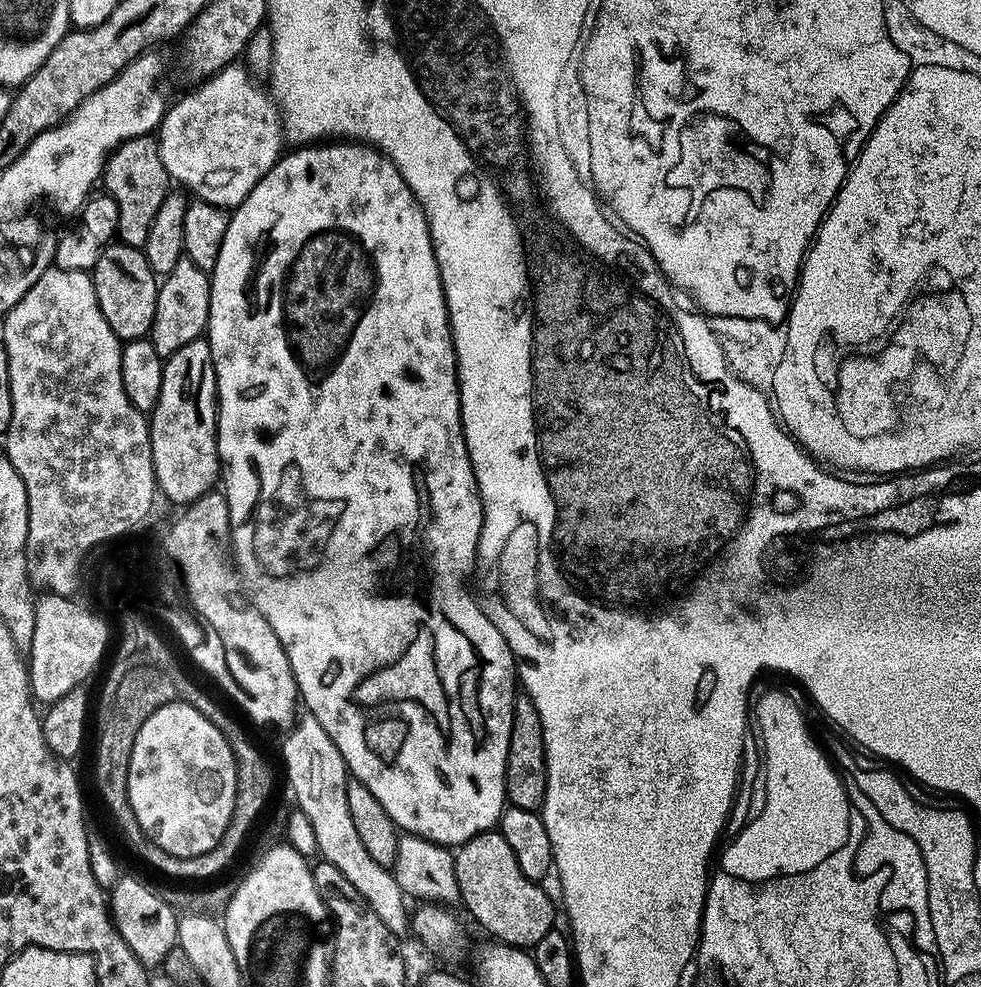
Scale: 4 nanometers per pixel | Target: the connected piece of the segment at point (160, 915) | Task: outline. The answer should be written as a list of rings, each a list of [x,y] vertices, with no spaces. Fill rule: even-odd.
[[[128,874],[121,875],[110,890],[110,911],[118,934],[144,965],[163,965],[166,954],[177,947],[177,909],[163,895],[159,896],[154,889],[147,888],[142,881]]]

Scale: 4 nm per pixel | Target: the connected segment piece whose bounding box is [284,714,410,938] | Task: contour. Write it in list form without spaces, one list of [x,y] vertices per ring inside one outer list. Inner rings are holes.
[[[304,714],[297,719],[291,728],[287,729],[284,740],[284,772],[286,783],[298,794],[297,809],[305,812],[310,818],[317,839],[316,852],[326,861],[338,866],[340,873],[347,878],[362,894],[362,898],[386,922],[386,928],[404,938],[410,932],[410,908],[407,908],[406,897],[398,886],[391,868],[378,866],[374,858],[370,858],[366,846],[358,839],[358,829],[350,819],[350,805],[346,802],[346,786],[350,773],[338,746],[322,730],[318,718]]]

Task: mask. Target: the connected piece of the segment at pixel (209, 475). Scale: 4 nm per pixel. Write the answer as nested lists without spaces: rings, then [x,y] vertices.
[[[205,337],[186,343],[165,359],[159,396],[148,419],[159,493],[179,506],[192,504],[215,487],[222,470],[217,454],[216,375]]]

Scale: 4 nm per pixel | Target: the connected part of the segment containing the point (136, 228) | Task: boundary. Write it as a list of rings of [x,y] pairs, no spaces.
[[[155,135],[125,140],[109,153],[102,175],[103,191],[112,196],[118,210],[116,230],[123,243],[143,249],[150,222],[158,214],[162,198],[170,191],[170,177],[166,166],[162,166],[160,141]]]

